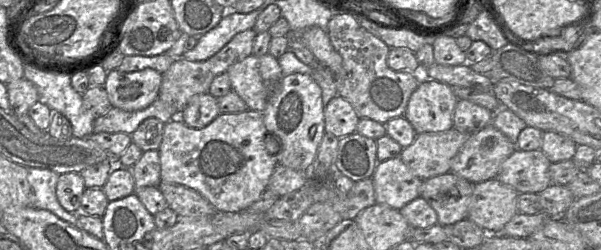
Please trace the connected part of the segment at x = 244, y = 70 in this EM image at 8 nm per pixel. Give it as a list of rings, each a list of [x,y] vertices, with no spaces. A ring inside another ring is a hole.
[[[270,53],[262,56],[251,54],[240,62],[231,65],[227,73],[229,75],[231,90],[237,93],[246,103],[249,110],[263,112],[268,100],[277,89],[283,78],[278,59]]]

